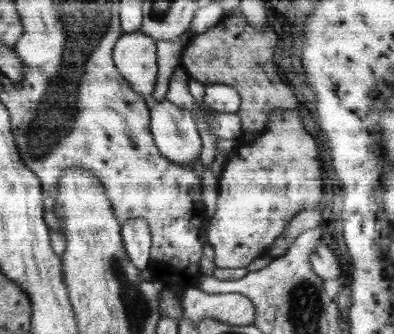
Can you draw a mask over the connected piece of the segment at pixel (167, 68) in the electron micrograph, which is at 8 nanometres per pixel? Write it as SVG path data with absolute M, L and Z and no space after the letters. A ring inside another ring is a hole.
M158 40L156 46L157 82L155 82L155 90L151 98L147 98L146 101L149 108L166 96L169 78L175 72L175 68L181 65L182 52L185 48L179 44L178 40Z

